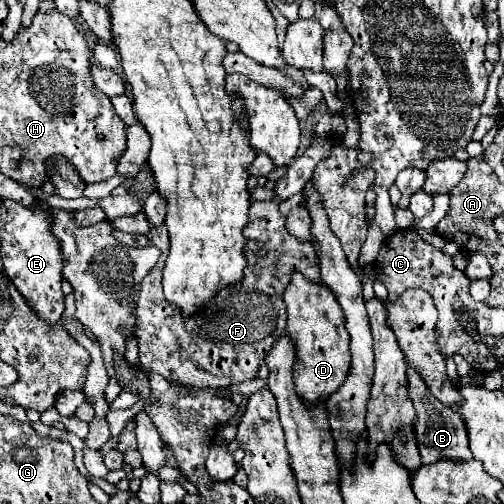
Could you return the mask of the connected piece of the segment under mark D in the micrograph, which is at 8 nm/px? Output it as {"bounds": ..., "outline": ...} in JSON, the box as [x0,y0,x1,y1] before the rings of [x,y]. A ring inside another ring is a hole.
{"bounds":[284,273,350,407],"outline":[[[302,273],[292,275],[292,281],[284,291],[284,303],[288,309],[286,333],[296,347],[296,361],[292,369],[296,393],[304,399],[304,403],[308,403],[308,407],[312,407],[312,403],[326,403],[328,397],[344,383],[350,367],[344,313],[340,311],[340,305],[336,303],[332,291],[322,285],[310,283]]]}

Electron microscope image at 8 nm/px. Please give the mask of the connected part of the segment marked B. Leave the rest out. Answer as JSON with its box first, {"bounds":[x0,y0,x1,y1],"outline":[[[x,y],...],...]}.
{"bounds":[408,367,472,463],"outline":[[[408,367],[408,393],[412,395],[418,419],[416,419],[416,439],[420,447],[420,455],[424,463],[436,463],[440,459],[450,459],[450,461],[470,461],[472,453],[468,451],[468,435],[464,435],[464,423],[460,423],[460,415],[456,411],[444,407],[436,397],[430,395],[428,387],[424,387],[424,381],[420,375],[414,375],[412,367]]]}

